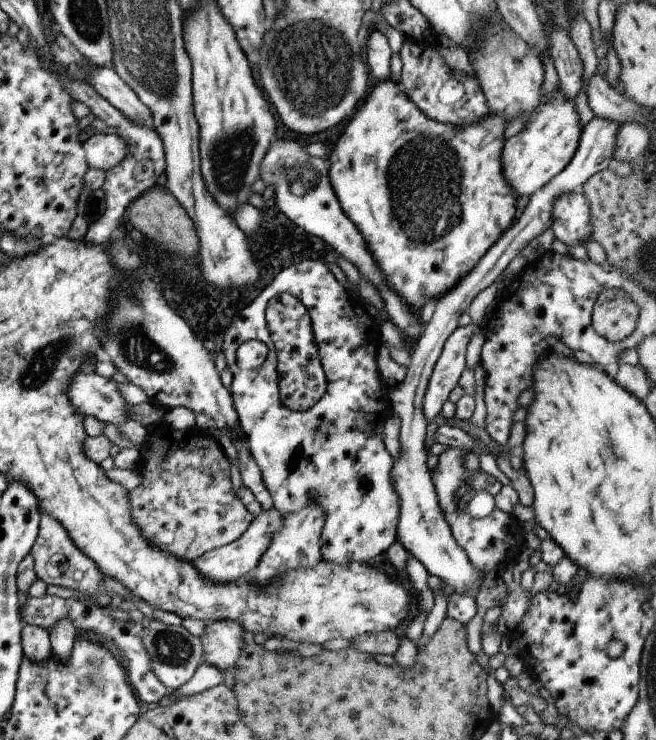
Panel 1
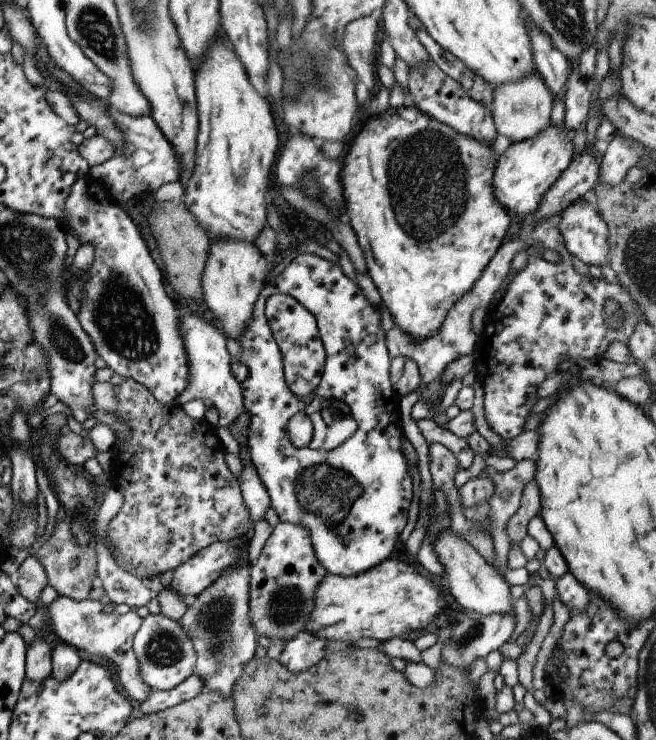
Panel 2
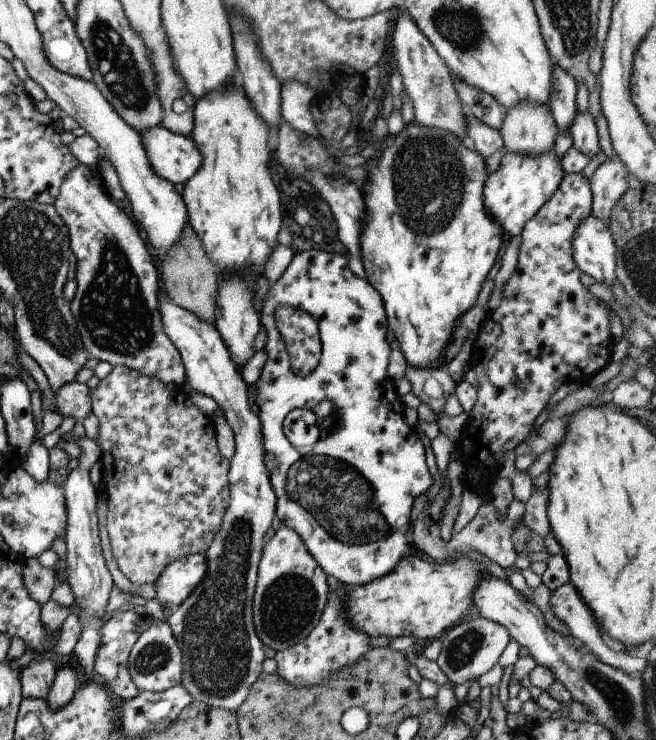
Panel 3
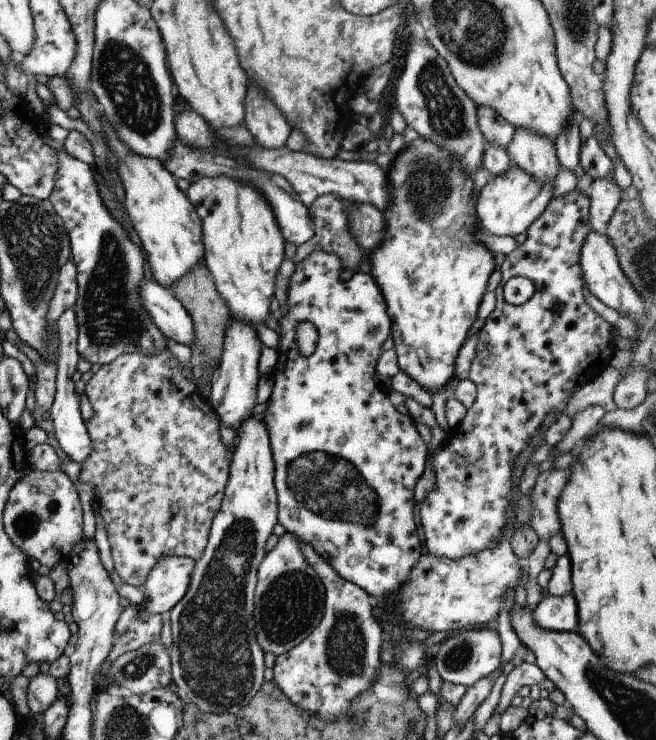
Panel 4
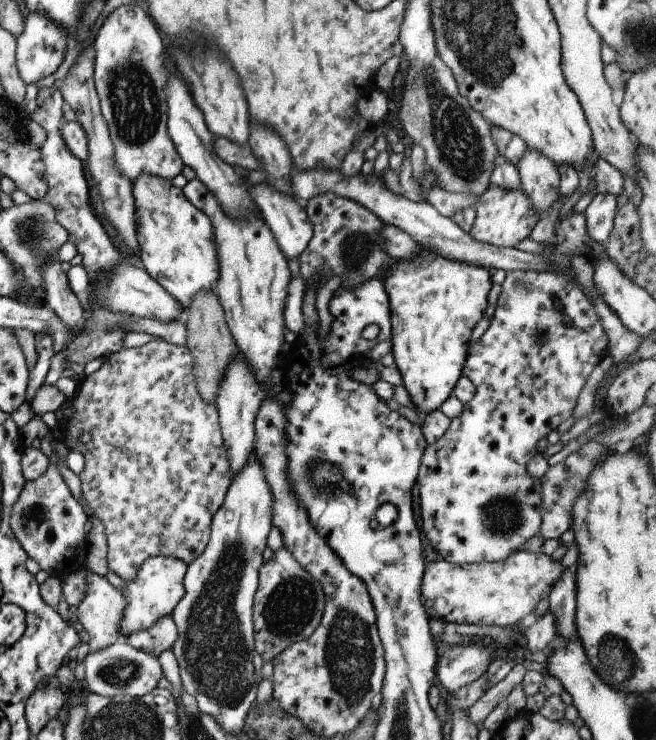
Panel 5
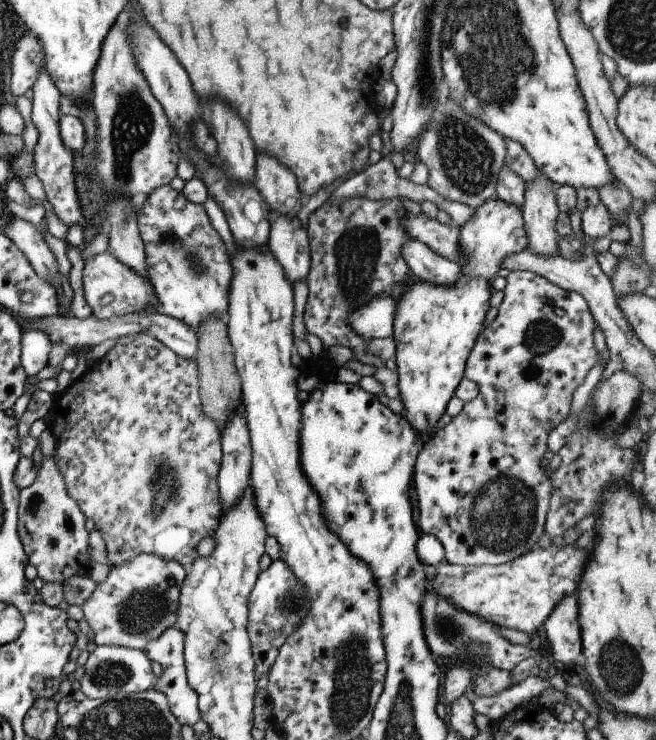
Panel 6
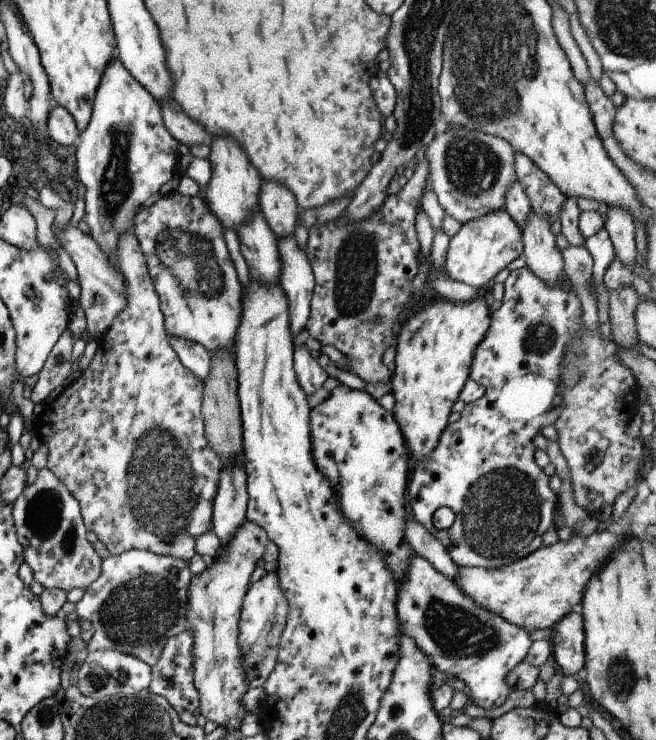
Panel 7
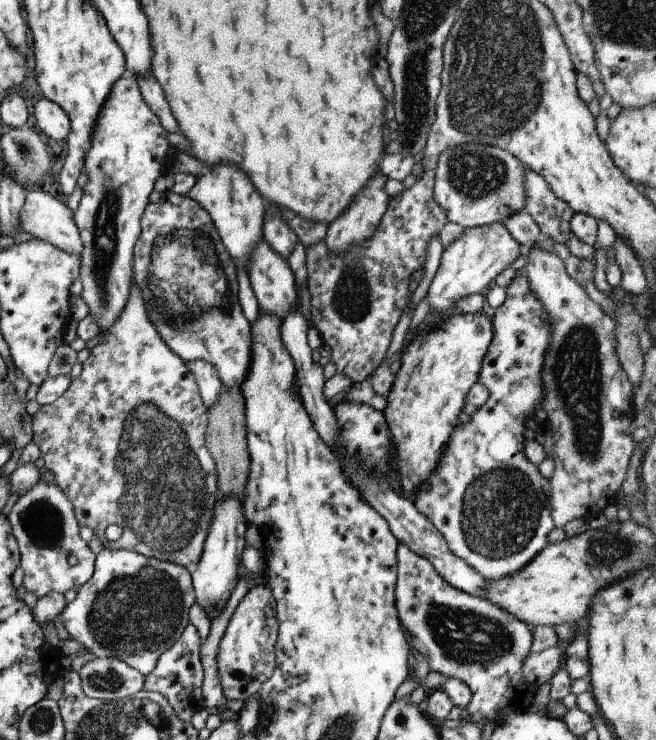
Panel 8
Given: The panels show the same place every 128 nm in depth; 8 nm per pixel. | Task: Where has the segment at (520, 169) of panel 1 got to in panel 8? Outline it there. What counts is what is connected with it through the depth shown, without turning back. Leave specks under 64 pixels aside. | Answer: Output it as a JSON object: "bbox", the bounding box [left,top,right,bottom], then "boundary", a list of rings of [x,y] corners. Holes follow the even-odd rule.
{"bbox":[427,223,521,318],"boundary":[[[502,223],[466,229],[465,232],[444,249],[440,267],[430,284],[427,298],[429,314],[438,318],[466,296],[481,294],[486,287],[521,255],[519,243],[512,239]]]}

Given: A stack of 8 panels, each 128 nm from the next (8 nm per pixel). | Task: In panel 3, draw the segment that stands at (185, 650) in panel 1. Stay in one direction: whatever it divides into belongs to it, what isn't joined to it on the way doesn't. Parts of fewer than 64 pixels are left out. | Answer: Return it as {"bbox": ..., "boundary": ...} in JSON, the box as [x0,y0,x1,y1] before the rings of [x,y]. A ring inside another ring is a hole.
{"bbox":[127,618,182,692],"boundary":[[[153,618],[151,626],[138,638],[127,661],[127,673],[138,691],[163,692],[181,682],[182,652],[166,621]]]}

